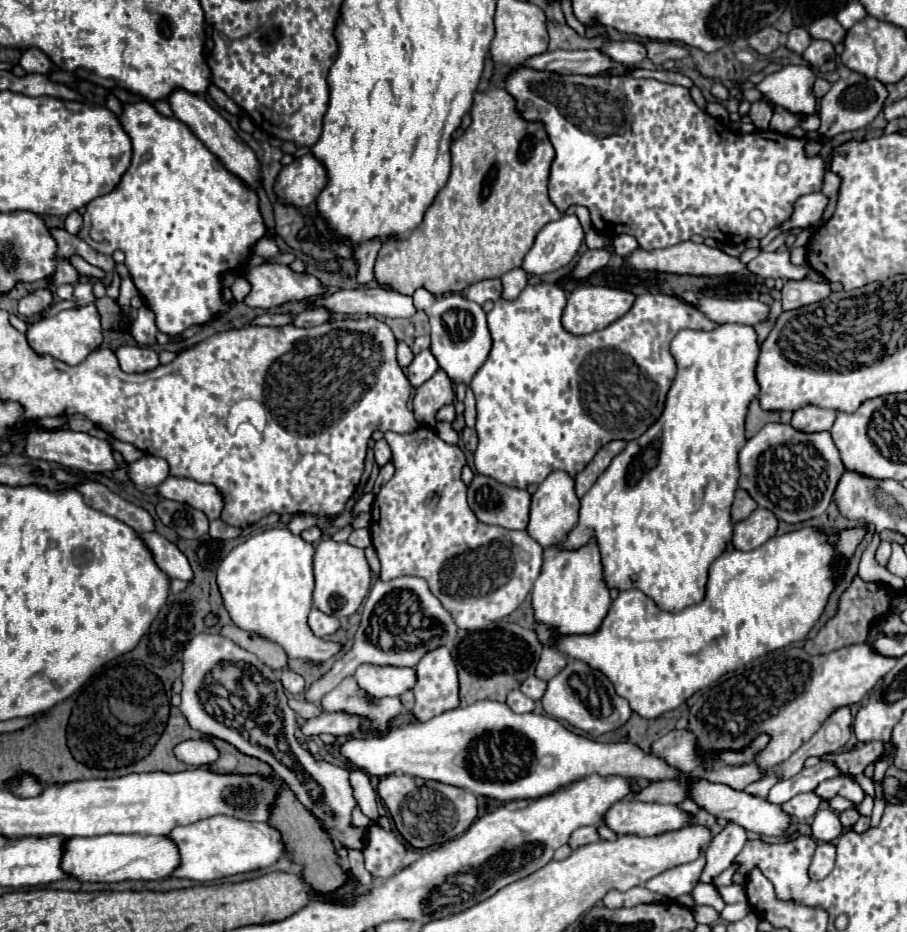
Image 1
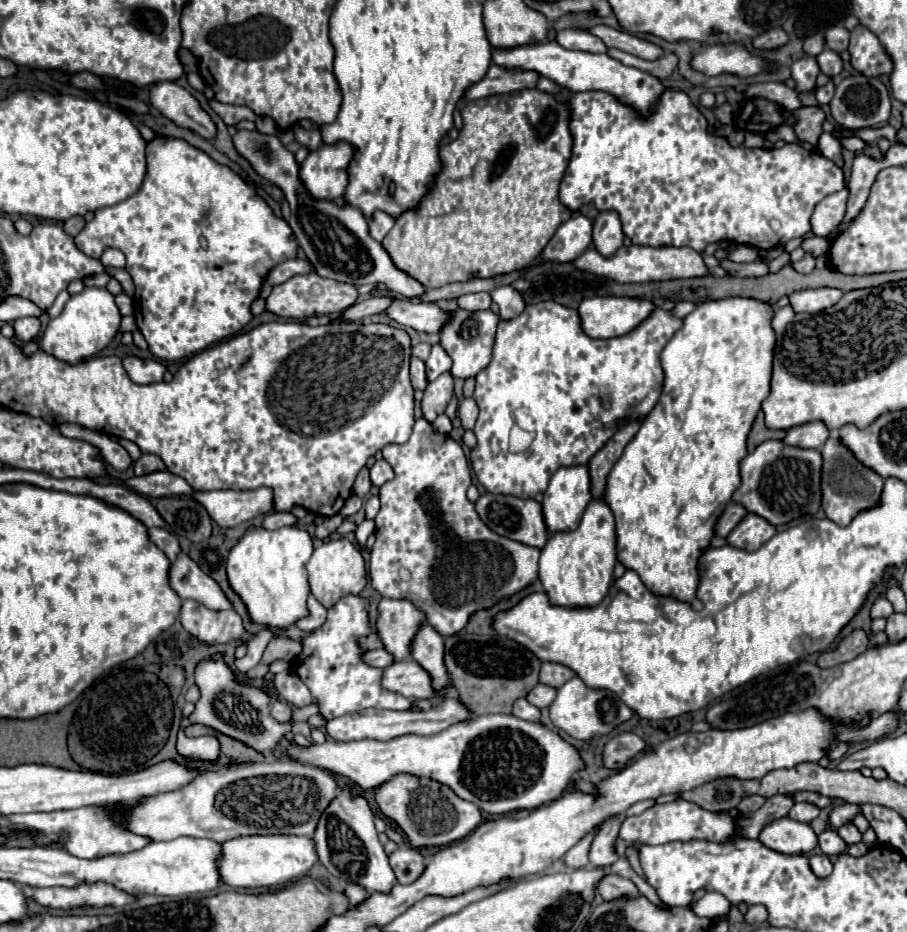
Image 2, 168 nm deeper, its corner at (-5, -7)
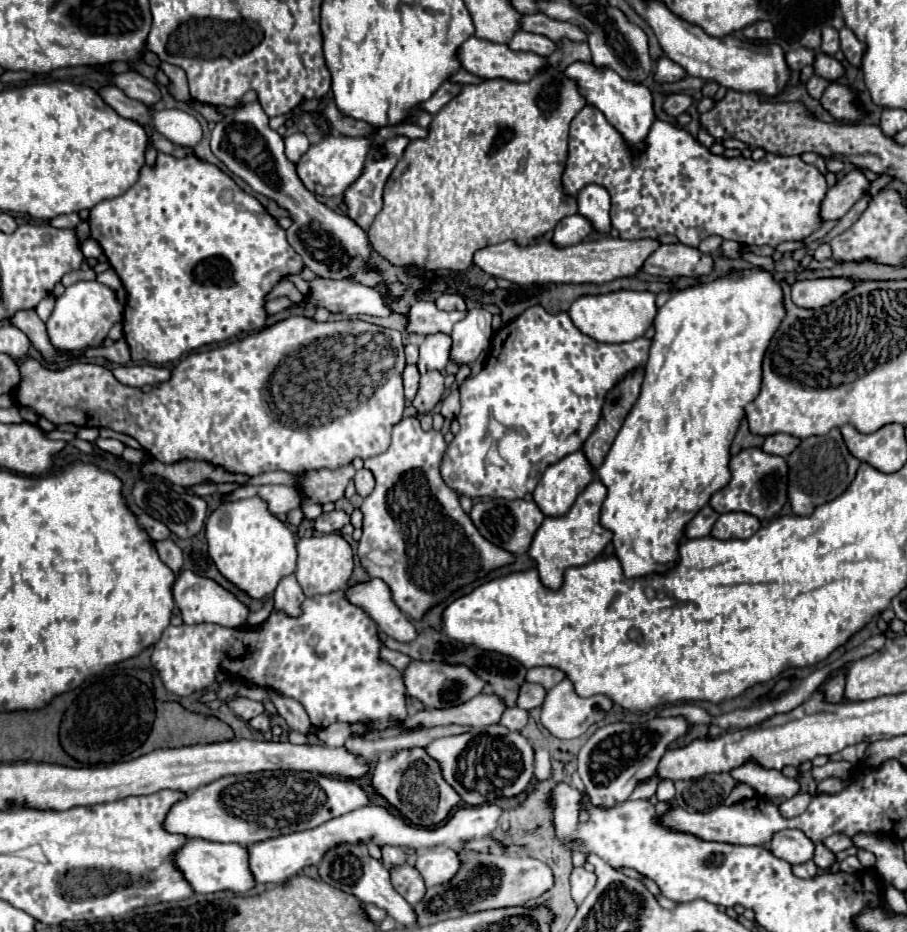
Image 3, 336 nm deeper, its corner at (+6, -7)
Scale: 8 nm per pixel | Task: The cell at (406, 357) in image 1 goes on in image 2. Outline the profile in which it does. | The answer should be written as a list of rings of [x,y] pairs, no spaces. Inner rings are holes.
[[[412,357],[412,365],[410,365],[410,375],[412,375],[412,385],[414,389],[420,389],[424,391],[428,381],[426,381],[426,365],[422,359],[418,357]]]

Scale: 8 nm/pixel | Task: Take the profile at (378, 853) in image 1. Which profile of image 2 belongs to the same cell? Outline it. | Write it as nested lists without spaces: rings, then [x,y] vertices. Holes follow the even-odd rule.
[[[404,847],[404,849],[396,849],[390,855],[390,867],[394,869],[400,885],[410,885],[424,873],[426,863],[424,863],[424,857],[416,849]]]

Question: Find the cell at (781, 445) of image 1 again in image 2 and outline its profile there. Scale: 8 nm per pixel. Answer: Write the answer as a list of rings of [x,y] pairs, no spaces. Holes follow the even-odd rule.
[[[764,441],[742,459],[742,485],[732,495],[732,501],[746,511],[764,517],[772,525],[786,525],[794,519],[816,515],[822,501],[820,469],[822,457],[816,449],[798,449],[784,445],[782,441]]]

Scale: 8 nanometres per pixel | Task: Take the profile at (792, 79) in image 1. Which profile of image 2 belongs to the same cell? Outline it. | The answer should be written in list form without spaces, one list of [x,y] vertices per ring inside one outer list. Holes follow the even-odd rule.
[[[804,55],[792,65],[792,79],[796,81],[796,91],[812,91],[816,75],[820,73],[816,57]]]

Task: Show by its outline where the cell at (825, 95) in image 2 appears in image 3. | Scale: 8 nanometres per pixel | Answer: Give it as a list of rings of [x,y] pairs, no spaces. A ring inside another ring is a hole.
[[[813,75],[813,77],[807,81],[807,93],[809,93],[813,99],[821,99],[823,91],[827,89],[827,85],[829,85],[829,81],[827,81],[827,79]]]

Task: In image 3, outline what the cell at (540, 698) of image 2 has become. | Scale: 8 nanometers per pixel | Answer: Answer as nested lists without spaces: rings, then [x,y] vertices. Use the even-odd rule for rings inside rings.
[[[523,683],[521,685],[521,693],[519,693],[519,699],[517,699],[517,707],[521,709],[533,709],[533,707],[539,707],[545,699],[545,689],[541,685],[535,685],[535,683]]]

